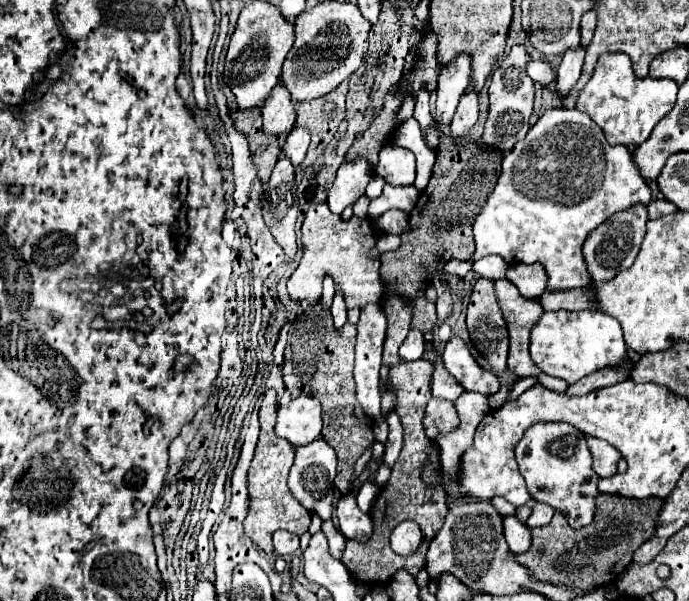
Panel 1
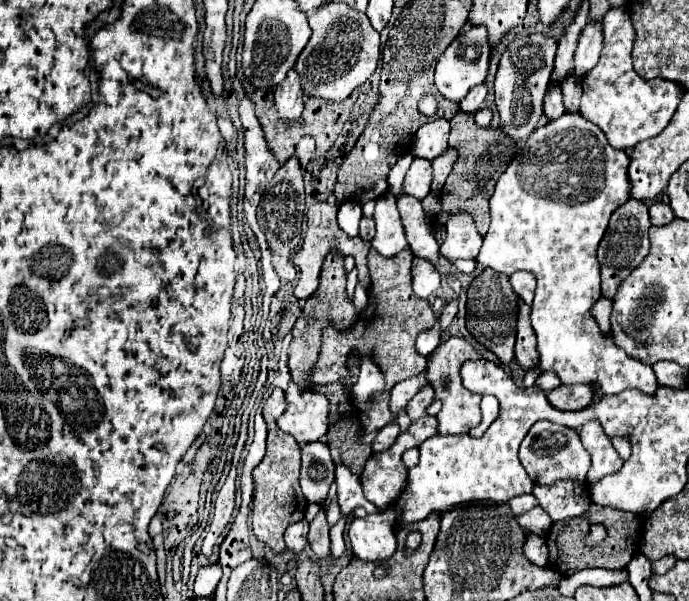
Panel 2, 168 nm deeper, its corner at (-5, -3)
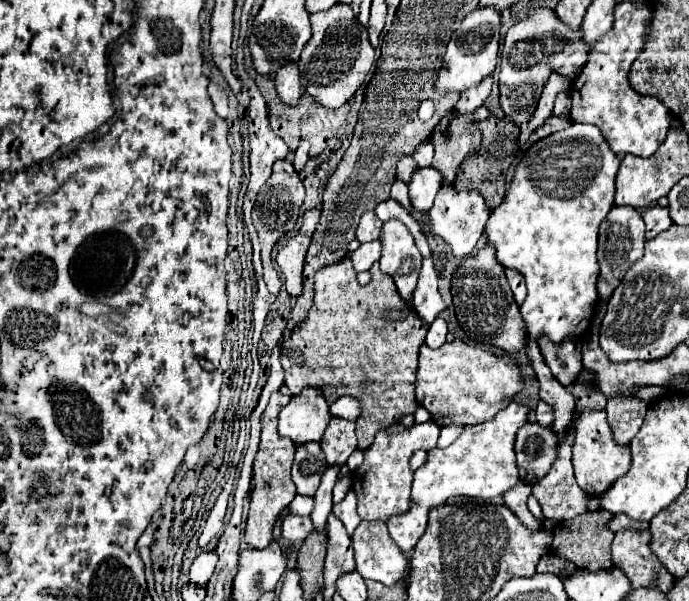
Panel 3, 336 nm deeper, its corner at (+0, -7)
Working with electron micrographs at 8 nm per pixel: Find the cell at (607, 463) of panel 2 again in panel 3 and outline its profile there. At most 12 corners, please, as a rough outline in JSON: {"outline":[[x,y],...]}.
{"outline":[[605,410],[577,422],[577,484],[599,496],[629,470],[629,446],[613,442]]}

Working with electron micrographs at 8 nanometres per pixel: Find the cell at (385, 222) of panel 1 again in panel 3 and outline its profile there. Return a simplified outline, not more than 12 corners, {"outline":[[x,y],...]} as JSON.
{"outline":[[397,180],[391,186],[391,198],[397,200],[407,212],[413,210],[407,184]]}

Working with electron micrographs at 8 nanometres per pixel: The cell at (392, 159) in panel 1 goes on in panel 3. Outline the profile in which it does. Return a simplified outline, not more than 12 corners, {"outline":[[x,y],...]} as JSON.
{"outline":[[431,166],[411,174],[409,200],[425,212],[441,188],[441,174]]}

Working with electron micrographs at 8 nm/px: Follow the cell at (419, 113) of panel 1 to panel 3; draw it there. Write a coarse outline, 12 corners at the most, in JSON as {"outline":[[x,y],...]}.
{"outline":[[425,138],[415,148],[411,158],[417,166],[429,166],[433,160],[431,138]]}

